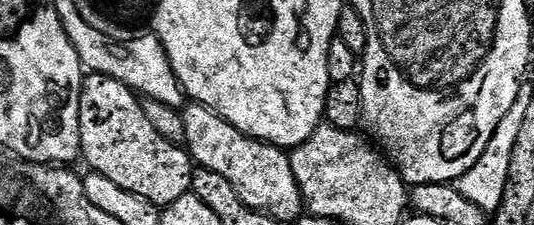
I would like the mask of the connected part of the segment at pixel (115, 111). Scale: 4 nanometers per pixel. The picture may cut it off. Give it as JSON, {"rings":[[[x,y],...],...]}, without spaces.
{"rings":[[[100,73],[84,76],[78,86],[76,128],[83,145],[82,158],[88,168],[95,173],[120,178],[120,187],[127,190],[136,189],[138,182],[120,176],[126,176],[130,171],[140,175],[142,188],[139,195],[154,206],[167,206],[187,195],[194,171],[194,162],[187,151],[174,146],[173,141],[158,133],[143,109],[134,108],[136,102],[123,81]]]}

